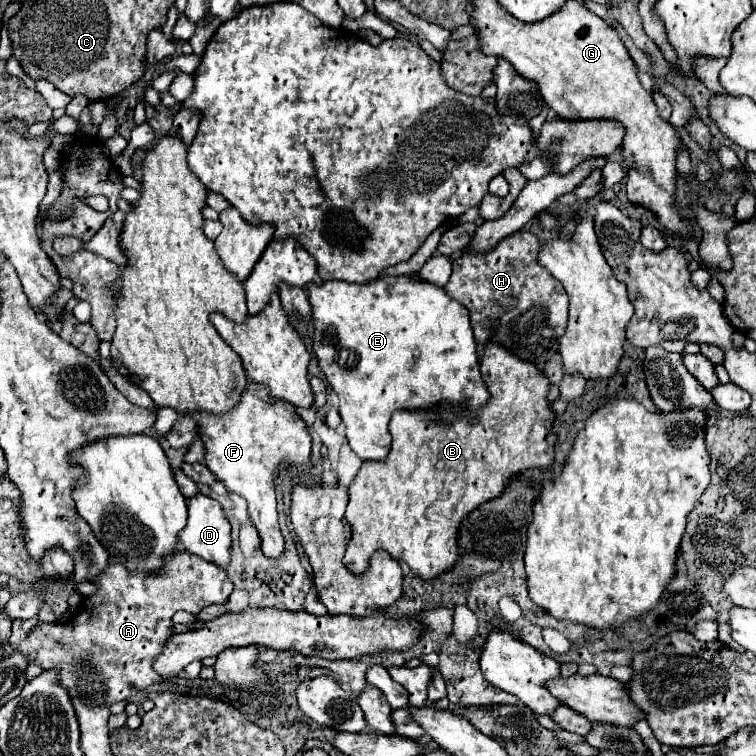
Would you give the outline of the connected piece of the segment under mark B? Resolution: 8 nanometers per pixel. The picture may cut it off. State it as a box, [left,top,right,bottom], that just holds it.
[344,344,556,580]

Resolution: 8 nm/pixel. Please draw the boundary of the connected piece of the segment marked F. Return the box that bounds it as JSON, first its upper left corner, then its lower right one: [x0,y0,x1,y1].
[200,382,310,560]

